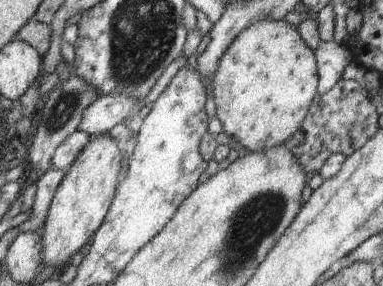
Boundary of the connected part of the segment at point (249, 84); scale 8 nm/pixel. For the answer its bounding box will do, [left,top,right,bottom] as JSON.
[212,20,318,153]

